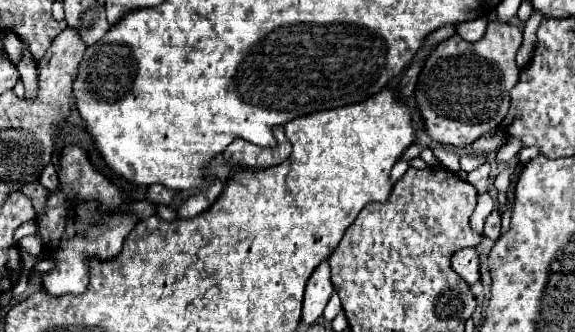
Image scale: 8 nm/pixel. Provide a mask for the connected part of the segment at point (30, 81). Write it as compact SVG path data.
M24 48L24 58L18 64L18 72L22 76L22 84L26 88L26 98L34 100L38 92L38 72L36 72L36 62L30 58L30 52Z

